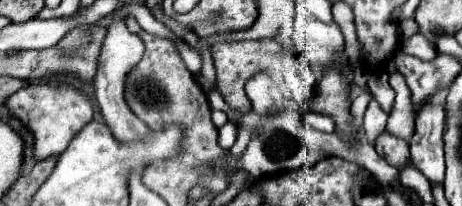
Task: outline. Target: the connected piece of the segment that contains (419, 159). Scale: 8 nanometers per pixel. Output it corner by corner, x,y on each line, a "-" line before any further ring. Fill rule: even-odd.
434,100
424,102
418,108
416,134
410,140
410,154
414,166
430,180
444,180
444,108

